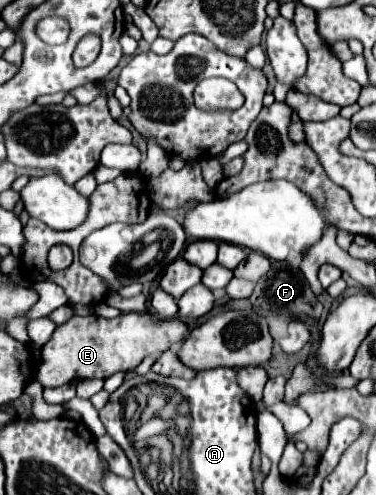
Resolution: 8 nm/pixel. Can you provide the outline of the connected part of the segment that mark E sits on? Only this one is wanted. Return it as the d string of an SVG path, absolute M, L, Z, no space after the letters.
M120 314L114 320L90 316L72 316L66 324L58 326L52 338L42 346L42 364L34 378L44 388L56 388L76 378L110 378L116 372L134 370L144 356L160 356L172 344L182 342L188 328L180 320L152 322L148 314Z

